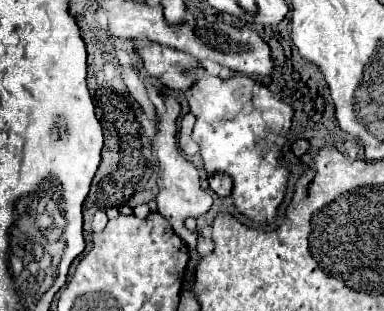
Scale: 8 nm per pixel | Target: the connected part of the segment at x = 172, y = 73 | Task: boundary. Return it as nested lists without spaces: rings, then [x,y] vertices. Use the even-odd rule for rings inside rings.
[[[135,42],[135,52],[143,60],[143,68],[149,76],[157,78],[171,90],[187,90],[193,80],[183,74],[185,68],[195,68],[197,60],[185,52],[179,52],[157,42]]]

